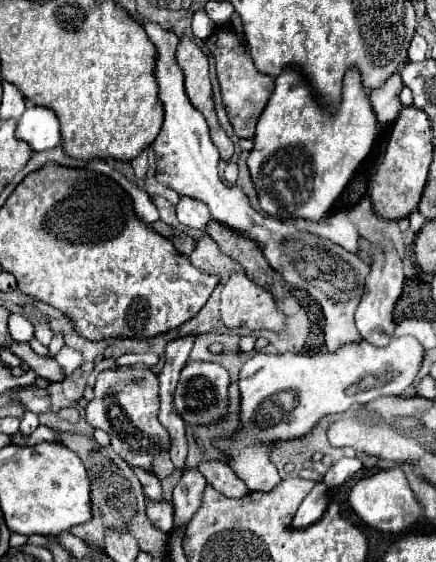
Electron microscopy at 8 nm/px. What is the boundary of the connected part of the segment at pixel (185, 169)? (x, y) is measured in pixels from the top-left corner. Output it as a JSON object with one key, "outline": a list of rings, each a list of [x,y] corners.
{"outline":[[[144,21],[144,29],[158,49],[156,79],[160,87],[160,101],[164,103],[164,125],[156,141],[150,145],[156,155],[156,179],[180,195],[204,201],[216,221],[260,243],[264,257],[278,273],[282,273],[284,281],[290,287],[306,289],[318,301],[324,313],[324,347],[328,351],[336,351],[344,343],[360,341],[360,333],[354,325],[354,311],[360,303],[364,279],[370,271],[368,263],[334,245],[332,241],[294,229],[294,225],[288,221],[276,221],[258,215],[250,205],[250,197],[240,185],[224,185],[224,181],[218,177],[218,151],[208,137],[206,119],[200,115],[200,111],[196,111],[196,107],[190,105],[190,99],[184,91],[184,71],[176,63],[176,33],[166,31],[150,21]]]}

